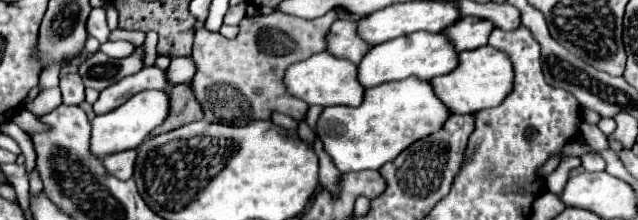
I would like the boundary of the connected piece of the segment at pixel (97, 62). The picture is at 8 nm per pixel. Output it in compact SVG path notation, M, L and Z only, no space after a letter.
M140 47L126 59L112 59L108 55L104 55L102 51L98 51L96 55L90 55L88 59L84 59L78 67L78 75L84 81L84 87L102 91L110 85L114 85L116 81L138 73L142 69L142 51Z

